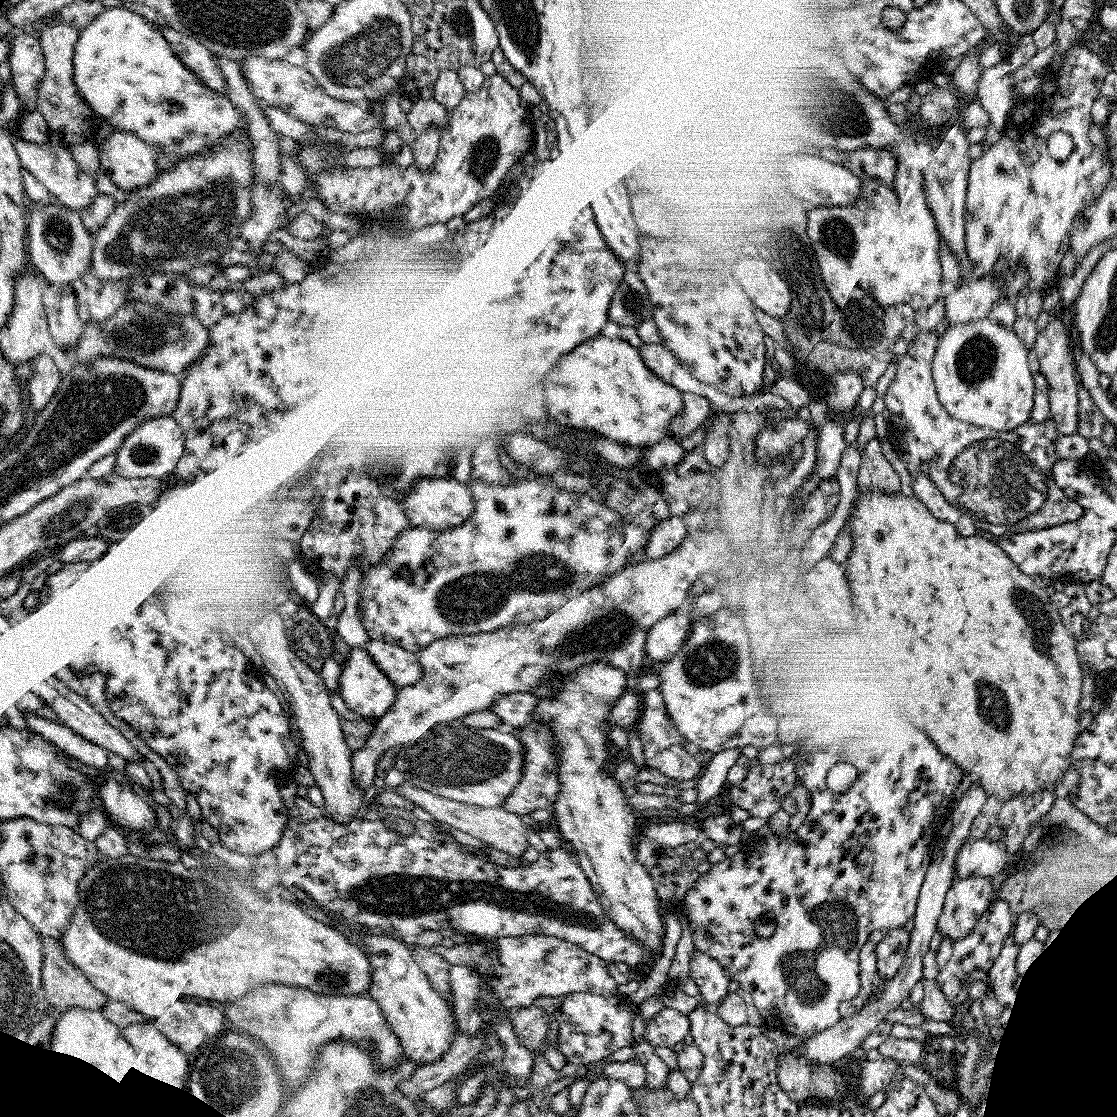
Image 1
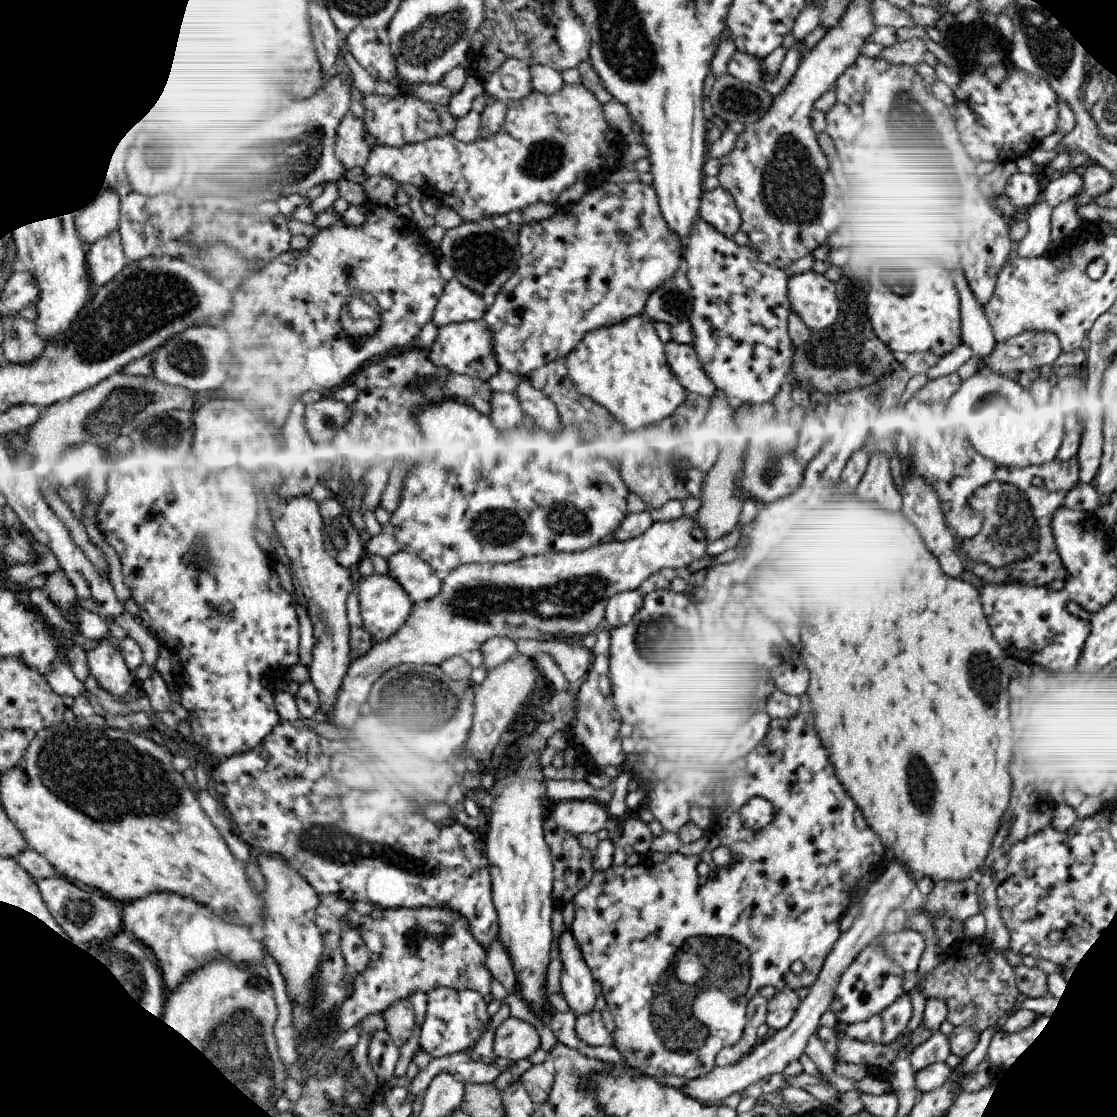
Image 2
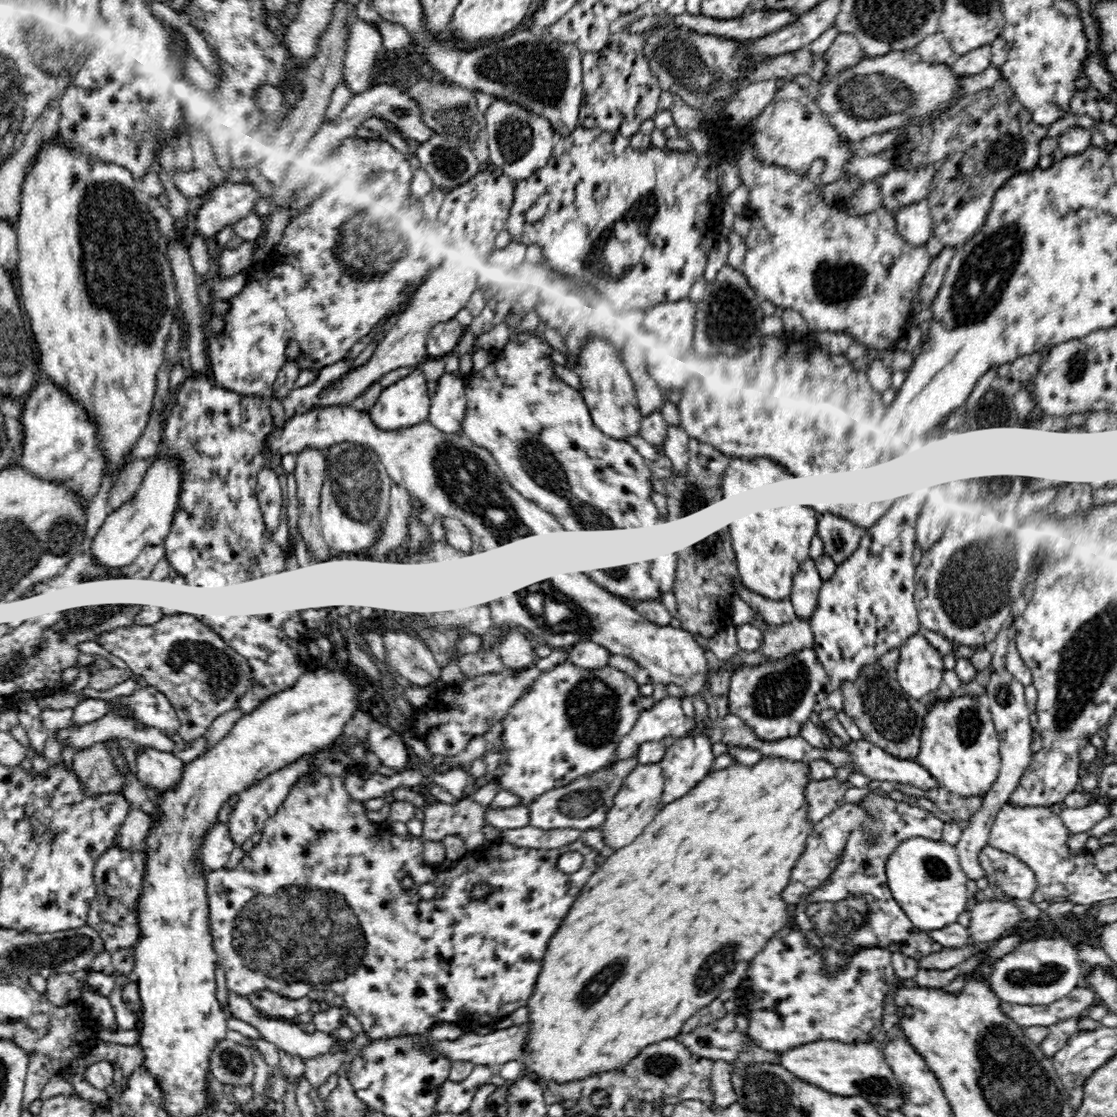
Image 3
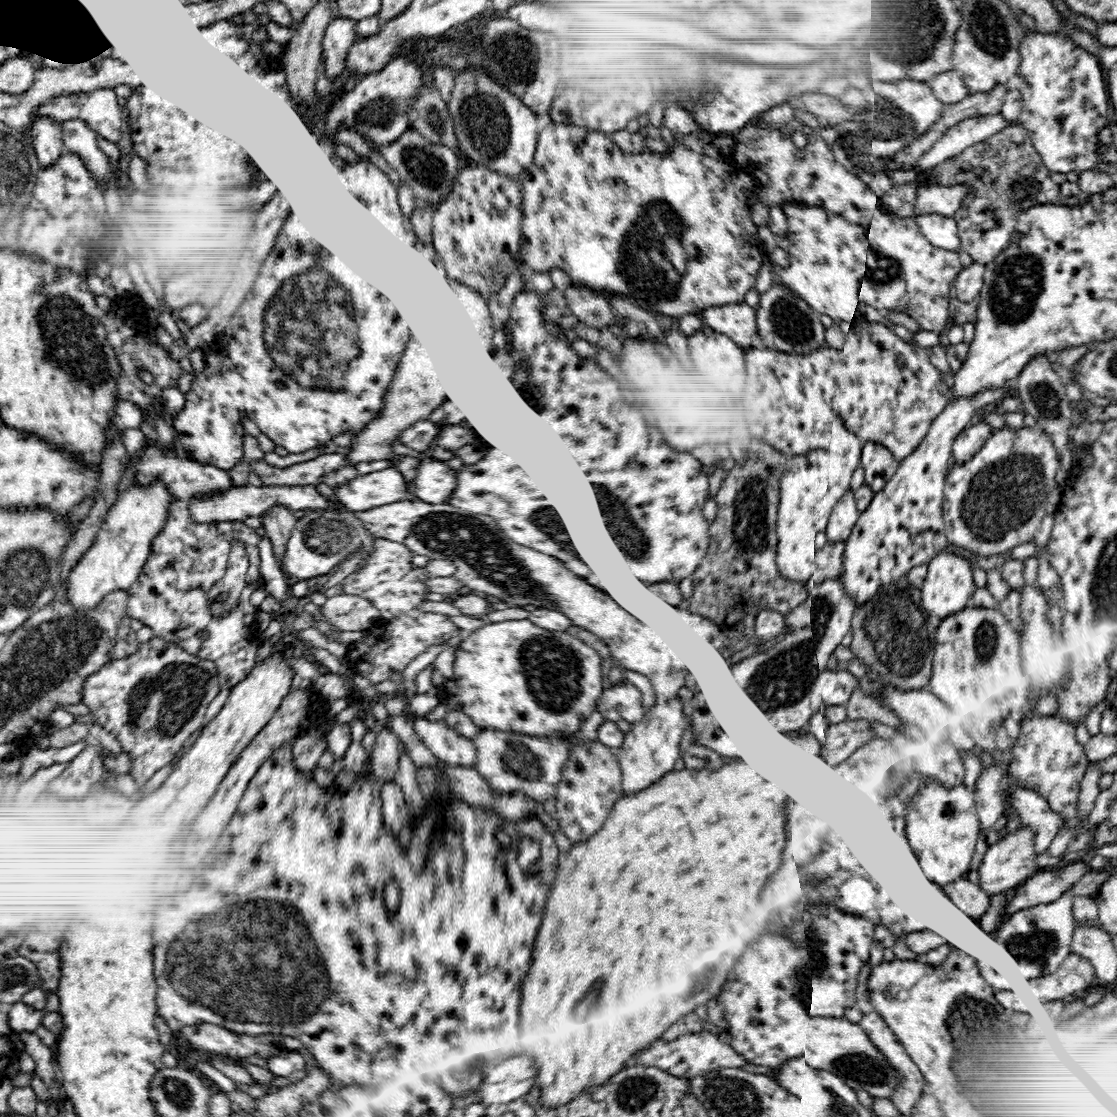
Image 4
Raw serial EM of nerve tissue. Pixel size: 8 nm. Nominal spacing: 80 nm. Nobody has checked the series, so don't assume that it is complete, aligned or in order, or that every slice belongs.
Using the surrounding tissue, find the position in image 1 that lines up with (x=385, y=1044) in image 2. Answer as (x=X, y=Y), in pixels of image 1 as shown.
(x=523, y=1059)

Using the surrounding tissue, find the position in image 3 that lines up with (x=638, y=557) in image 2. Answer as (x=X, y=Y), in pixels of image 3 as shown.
(x=636, y=641)

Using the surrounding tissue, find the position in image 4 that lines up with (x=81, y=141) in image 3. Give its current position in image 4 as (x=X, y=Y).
(x=31, y=265)

